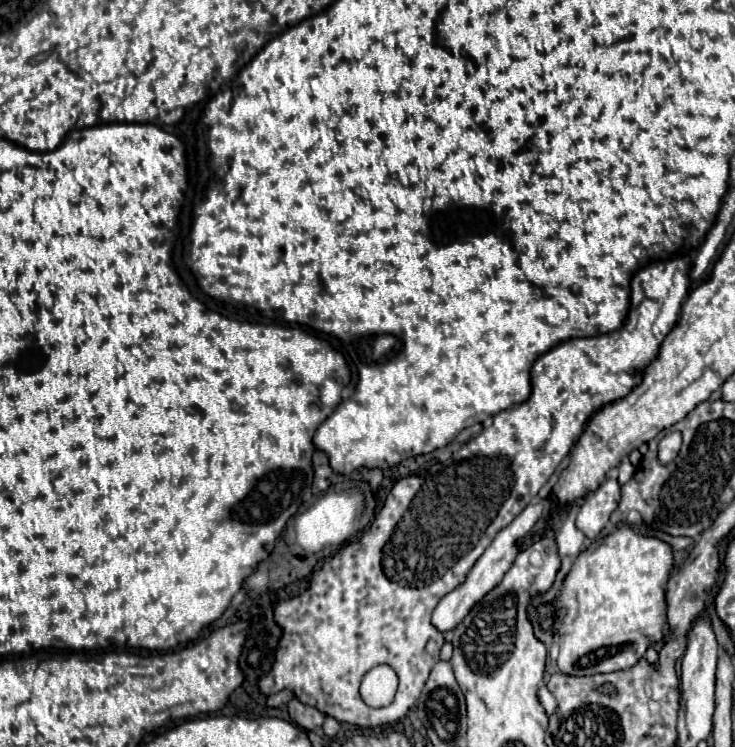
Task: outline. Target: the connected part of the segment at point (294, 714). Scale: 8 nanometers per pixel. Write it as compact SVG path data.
M299 699L289 701L289 715L291 715L291 719L293 719L299 727L303 727L303 729L307 729L307 731L319 729L319 727L323 725L323 721L325 721L325 715L323 715L319 709L307 707L307 705L301 703Z

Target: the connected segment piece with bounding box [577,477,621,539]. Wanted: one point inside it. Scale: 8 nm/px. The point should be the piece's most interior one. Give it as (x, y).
(597, 507)

